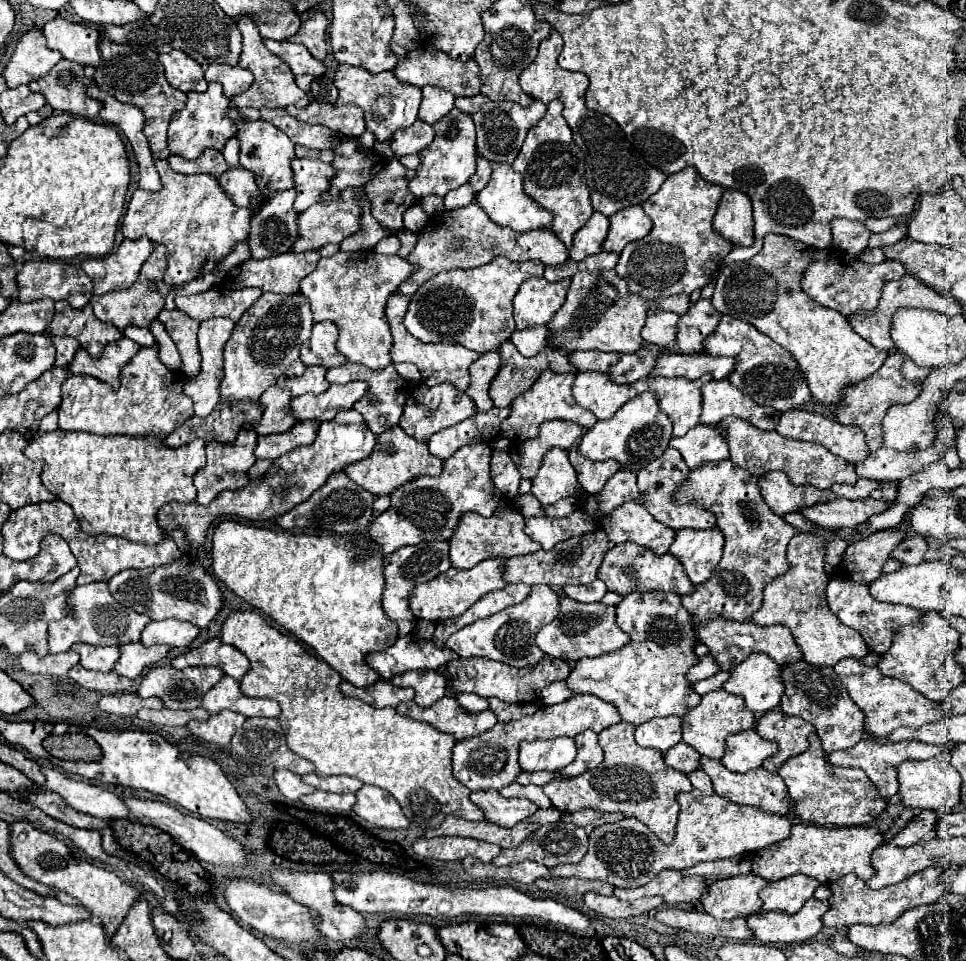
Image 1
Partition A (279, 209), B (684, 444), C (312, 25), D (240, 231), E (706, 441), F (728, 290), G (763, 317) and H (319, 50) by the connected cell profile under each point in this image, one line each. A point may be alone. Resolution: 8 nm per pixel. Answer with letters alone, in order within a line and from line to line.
A
B E
C H
D
F G

